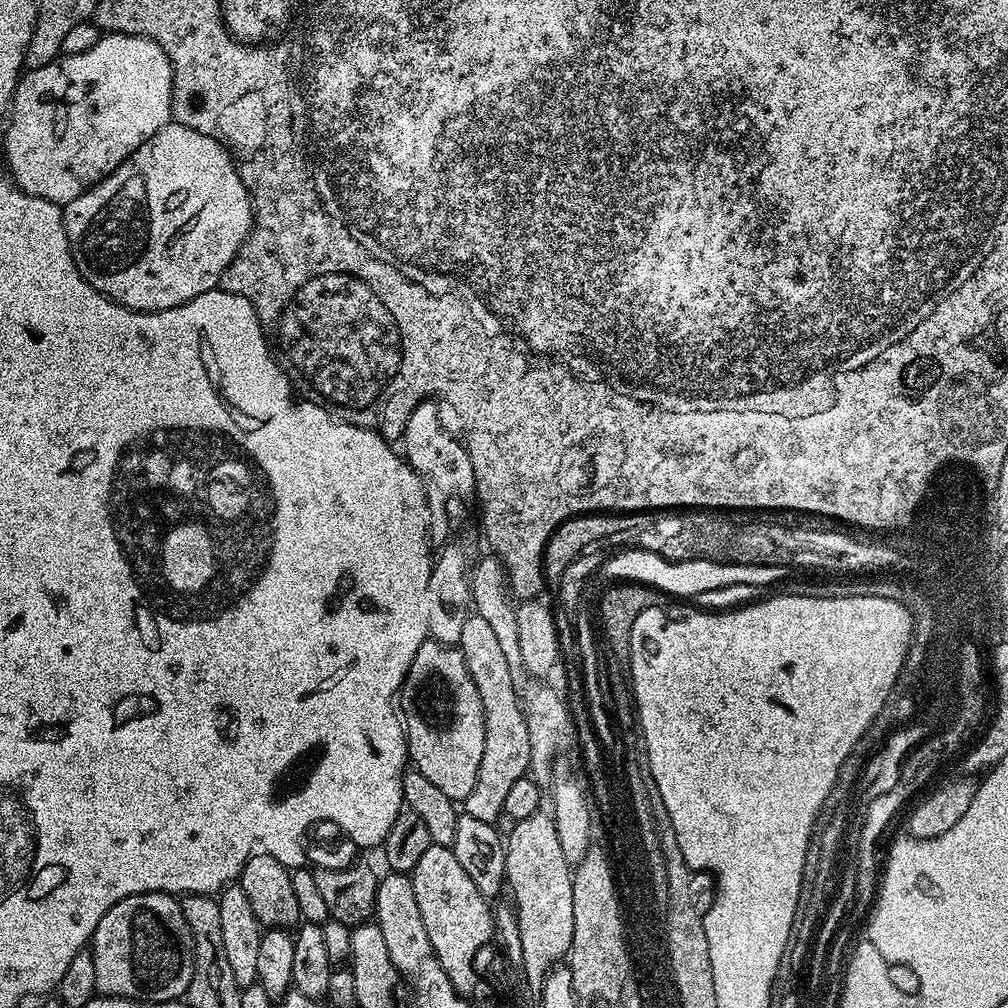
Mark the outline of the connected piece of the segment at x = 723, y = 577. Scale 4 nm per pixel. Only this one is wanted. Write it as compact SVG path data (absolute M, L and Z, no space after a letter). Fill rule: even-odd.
M632 546L629 552L620 552L604 564L604 572L612 582L639 583L655 588L658 592L674 596L696 596L718 589L740 586L768 586L782 581L790 574L789 567L768 564L734 564L706 560L675 560L663 553Z

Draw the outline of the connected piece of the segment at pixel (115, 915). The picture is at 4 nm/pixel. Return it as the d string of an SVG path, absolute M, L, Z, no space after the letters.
M143 892L119 900L98 922L90 941L94 958L94 982L102 996L121 996L138 1000L141 1005L159 1006L167 1000L180 1000L190 986L190 978L196 969L192 931L182 914L179 899L170 892Z

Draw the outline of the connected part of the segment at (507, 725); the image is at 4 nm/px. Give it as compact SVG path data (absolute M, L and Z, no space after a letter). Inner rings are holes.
M469 614L462 626L458 647L466 658L466 670L470 670L474 686L478 686L478 698L482 698L486 722L486 740L482 746L482 766L478 766L478 782L474 782L474 790L470 790L470 794L466 794L462 801L462 812L470 818L496 824L504 816L506 793L513 788L514 782L518 782L518 778L529 775L532 766L528 717L518 695L518 686L510 678L506 654L492 627L486 623L486 618Z

